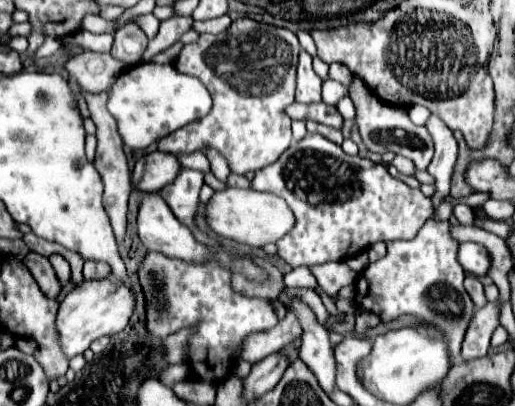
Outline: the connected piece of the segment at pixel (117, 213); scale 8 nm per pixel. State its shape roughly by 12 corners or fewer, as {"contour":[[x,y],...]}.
{"contour":[[108,93],[84,99],[96,123],[94,167],[116,241],[126,235],[130,171],[106,111]]}

